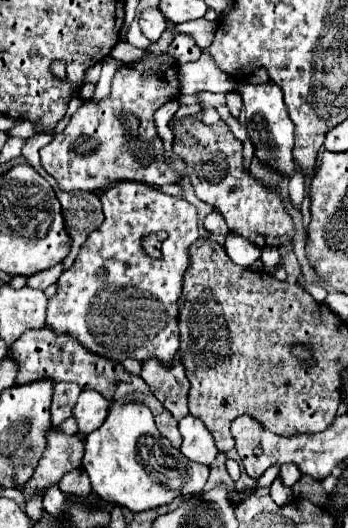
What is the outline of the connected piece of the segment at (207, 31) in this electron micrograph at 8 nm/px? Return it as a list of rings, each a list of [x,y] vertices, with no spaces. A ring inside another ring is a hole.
[[[199,18],[199,20],[191,20],[191,22],[179,24],[175,32],[191,34],[191,36],[195,38],[197,46],[199,46],[199,48],[205,48],[207,44],[211,44],[213,34],[215,34],[215,28],[217,28],[215,22],[209,22],[209,20],[205,20],[205,18]]]

